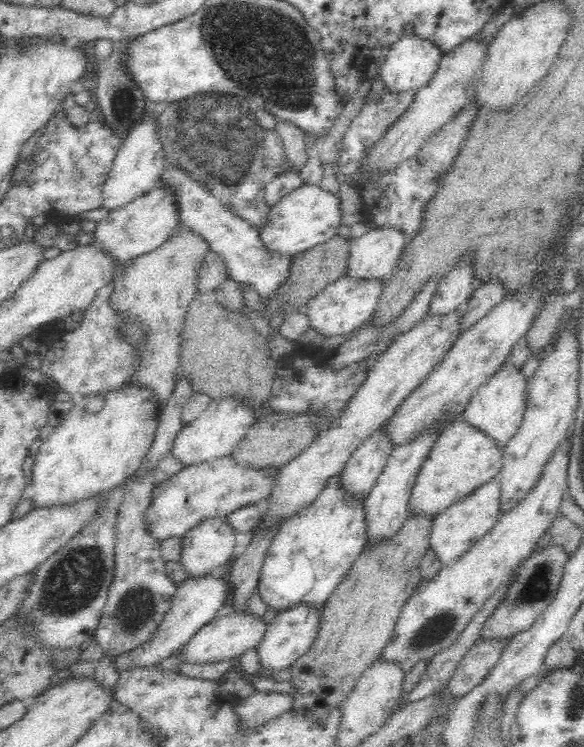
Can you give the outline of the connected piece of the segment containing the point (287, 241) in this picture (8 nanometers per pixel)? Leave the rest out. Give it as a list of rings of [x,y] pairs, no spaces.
[[[300,182],[294,190],[290,190],[280,202],[269,207],[268,222],[260,231],[261,238],[272,250],[282,250],[295,255],[316,243],[326,242],[338,232],[342,209],[338,190],[328,190],[323,183]]]

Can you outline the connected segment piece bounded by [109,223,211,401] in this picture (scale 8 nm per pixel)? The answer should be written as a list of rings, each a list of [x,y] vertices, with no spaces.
[[[181,224],[182,232],[172,236],[160,246],[130,258],[121,264],[113,283],[114,292],[110,296],[110,306],[119,310],[131,310],[131,314],[139,315],[151,326],[151,342],[142,349],[139,372],[130,381],[151,386],[155,394],[168,400],[175,385],[178,371],[179,332],[184,320],[184,312],[188,312],[188,304],[197,291],[197,278],[201,262],[205,254],[211,250],[210,243],[202,234],[198,234],[191,226]]]

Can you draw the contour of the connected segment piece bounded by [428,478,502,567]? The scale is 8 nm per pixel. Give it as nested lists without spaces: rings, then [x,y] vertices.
[[[495,478],[440,511],[438,518],[434,520],[434,528],[429,538],[428,550],[432,556],[436,557],[442,566],[453,567],[472,545],[475,545],[496,525],[501,516],[501,500],[501,484]]]

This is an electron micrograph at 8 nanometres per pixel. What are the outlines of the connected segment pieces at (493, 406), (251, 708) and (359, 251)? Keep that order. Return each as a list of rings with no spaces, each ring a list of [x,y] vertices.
[[[511,360],[504,362],[500,368],[481,384],[472,394],[468,404],[463,408],[462,418],[479,426],[480,430],[487,430],[500,442],[507,442],[517,433],[525,417],[527,407],[528,376],[522,365]]]
[[[256,691],[240,699],[235,706],[242,718],[247,719],[247,726],[260,726],[270,718],[293,708],[295,693]]]
[[[377,226],[351,240],[349,274],[360,278],[388,278],[402,255],[404,231],[399,226]]]

